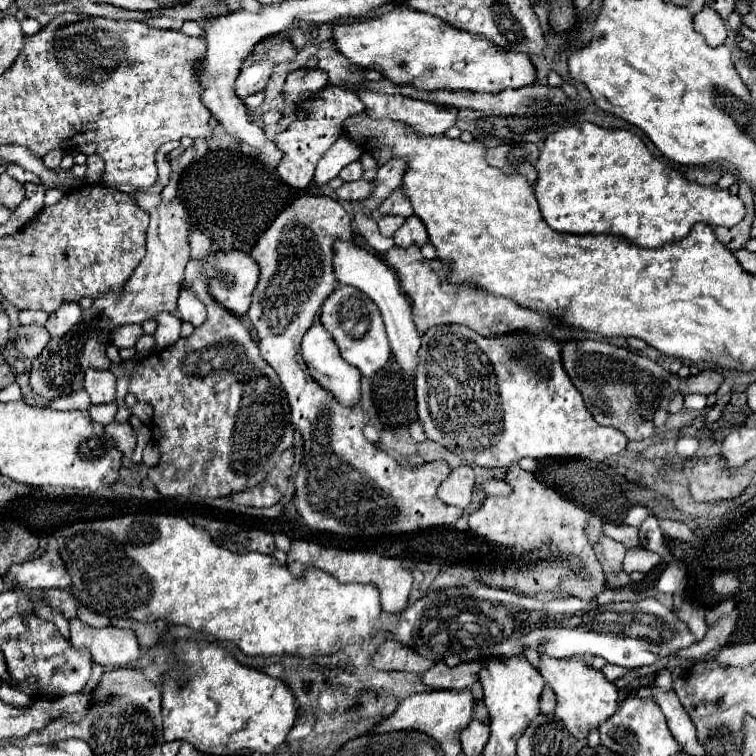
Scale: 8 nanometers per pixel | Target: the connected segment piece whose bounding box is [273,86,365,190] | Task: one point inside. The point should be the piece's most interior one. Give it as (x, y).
(303, 144)

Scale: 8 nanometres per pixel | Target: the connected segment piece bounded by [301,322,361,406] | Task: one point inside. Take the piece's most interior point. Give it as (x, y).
(324, 362)

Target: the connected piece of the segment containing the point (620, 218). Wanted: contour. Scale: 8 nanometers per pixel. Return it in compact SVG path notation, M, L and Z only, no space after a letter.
M591 122L565 126L547 136L541 156L537 160L539 178L535 182L535 198L545 222L567 234L613 234L631 240L637 246L663 246L679 242L697 224L705 222L709 226L735 226L745 216L745 206L739 196L729 194L717 186L701 186L689 182L667 162L657 160L641 136L631 130L607 130Z

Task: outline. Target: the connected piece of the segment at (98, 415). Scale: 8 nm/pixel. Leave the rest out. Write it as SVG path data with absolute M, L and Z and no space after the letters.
M93 404L91 408L89 408L89 414L91 414L91 418L95 420L95 422L99 422L101 424L101 420L111 420L111 416L117 412L117 404Z

